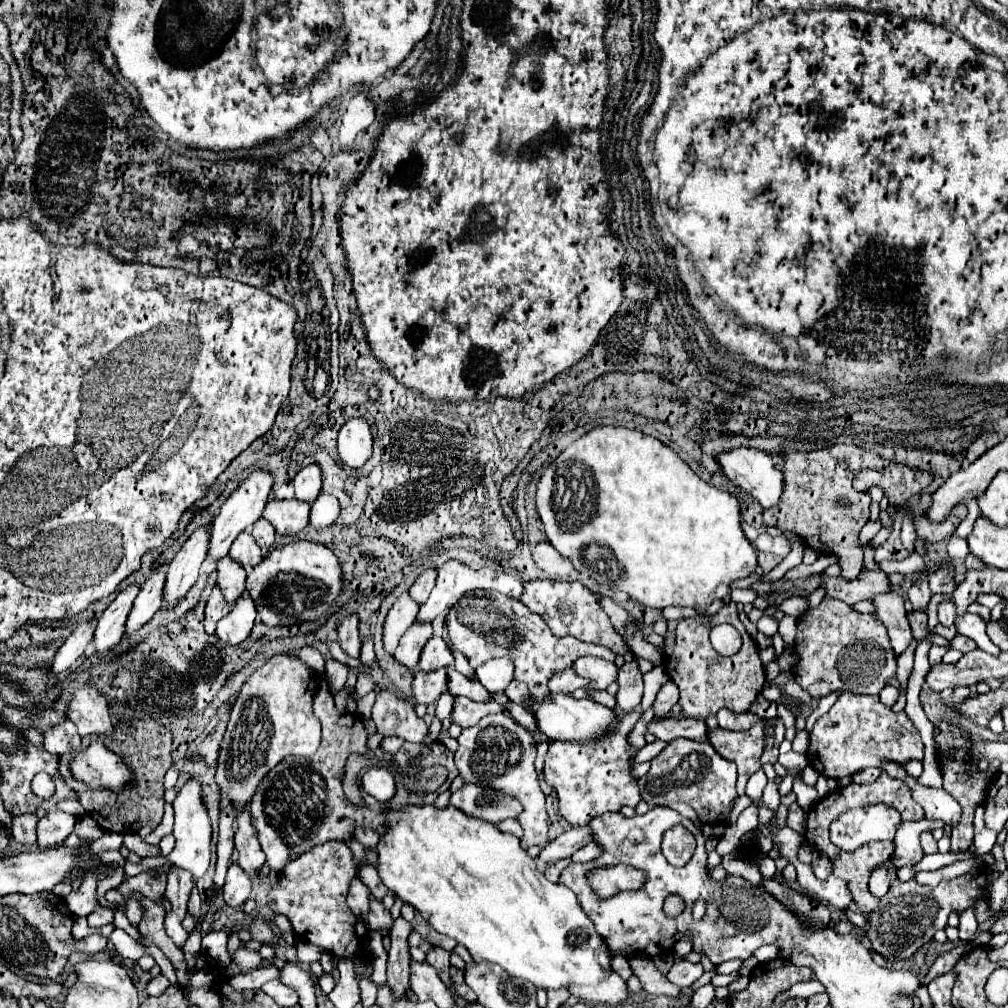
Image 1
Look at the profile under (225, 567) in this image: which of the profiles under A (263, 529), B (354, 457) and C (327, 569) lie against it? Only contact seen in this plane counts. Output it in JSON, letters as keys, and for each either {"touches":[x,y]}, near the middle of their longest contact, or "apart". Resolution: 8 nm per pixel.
{"A":"apart","B":"apart","C":{"touches":[245,582]}}

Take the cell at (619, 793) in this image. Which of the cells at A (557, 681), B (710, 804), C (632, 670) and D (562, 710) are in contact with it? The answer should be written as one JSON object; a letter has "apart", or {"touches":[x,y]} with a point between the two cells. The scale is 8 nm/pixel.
{"A":"apart","B":{"touches":[638,789]},"C":{"touches":[628,711]},"D":{"touches":[587,740]}}

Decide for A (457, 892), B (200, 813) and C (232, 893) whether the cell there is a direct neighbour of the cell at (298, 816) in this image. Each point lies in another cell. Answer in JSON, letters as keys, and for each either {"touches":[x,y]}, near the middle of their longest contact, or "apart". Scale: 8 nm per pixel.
{"A":{"touches":[384,821]},"B":"apart","C":"apart"}

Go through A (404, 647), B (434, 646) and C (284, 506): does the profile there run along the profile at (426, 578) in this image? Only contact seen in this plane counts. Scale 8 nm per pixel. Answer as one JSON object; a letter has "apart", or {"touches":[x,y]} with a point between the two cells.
{"A":"apart","B":"apart","C":"apart"}

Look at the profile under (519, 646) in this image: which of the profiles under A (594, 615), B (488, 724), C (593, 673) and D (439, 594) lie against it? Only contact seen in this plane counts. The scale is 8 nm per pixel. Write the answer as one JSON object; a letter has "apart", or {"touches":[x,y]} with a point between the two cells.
{"A":{"touches":[567,635]},"B":"apart","C":{"touches":[595,656]},"D":{"touches":[484,589]}}

